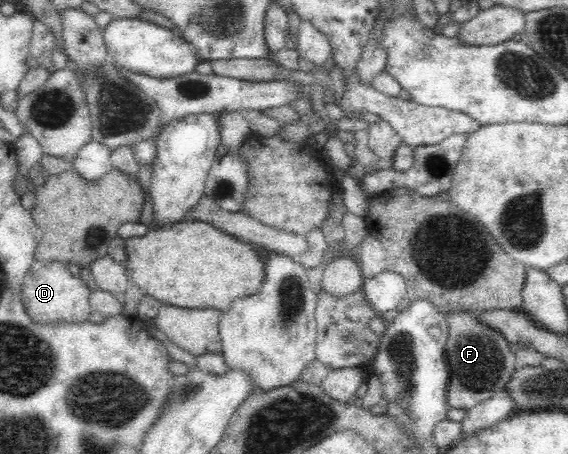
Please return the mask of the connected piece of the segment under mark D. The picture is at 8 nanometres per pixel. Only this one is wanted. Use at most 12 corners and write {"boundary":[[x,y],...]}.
{"boundary":[[65,263],[28,271],[21,302],[41,324],[83,322],[92,290]]}

